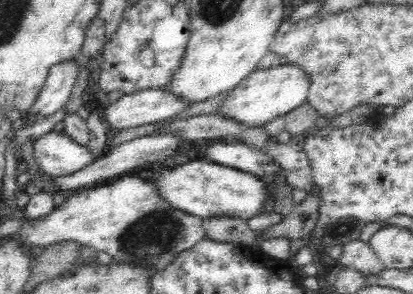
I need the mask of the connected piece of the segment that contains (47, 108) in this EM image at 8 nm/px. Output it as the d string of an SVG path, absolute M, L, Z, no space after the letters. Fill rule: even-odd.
M76 61L51 66L44 86L26 116L30 120L40 121L64 107L70 98L80 66Z

